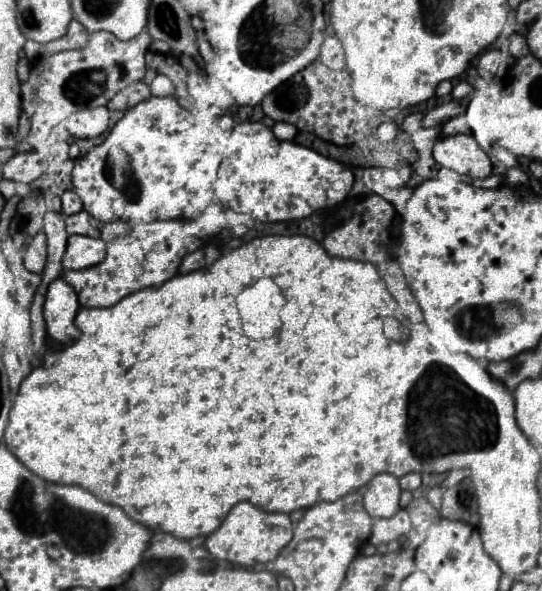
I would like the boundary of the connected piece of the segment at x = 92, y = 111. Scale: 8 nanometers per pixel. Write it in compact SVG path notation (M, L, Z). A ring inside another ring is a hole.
M106 106L86 108L66 118L66 128L74 138L96 138L106 132L110 122L110 110Z

